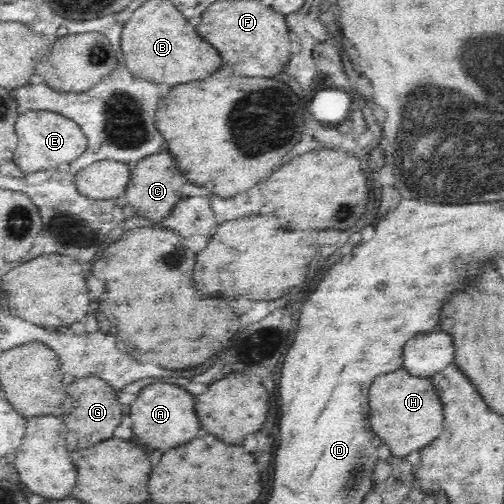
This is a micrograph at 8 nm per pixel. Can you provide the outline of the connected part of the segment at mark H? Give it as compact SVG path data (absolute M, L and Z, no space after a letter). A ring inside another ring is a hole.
M403 366L373 380L369 388L369 408L369 427L381 443L390 446L394 458L419 451L442 432L443 407L431 379L412 376Z

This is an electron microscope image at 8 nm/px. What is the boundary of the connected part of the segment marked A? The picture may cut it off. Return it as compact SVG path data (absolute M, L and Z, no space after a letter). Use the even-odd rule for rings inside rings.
M155 382L140 391L136 402L130 406L132 424L134 424L134 436L140 442L150 442L154 436L162 438L160 446L156 450L170 450L174 446L186 444L192 438L196 438L196 432L200 430L200 422L194 412L194 396L178 385L166 384L166 382Z

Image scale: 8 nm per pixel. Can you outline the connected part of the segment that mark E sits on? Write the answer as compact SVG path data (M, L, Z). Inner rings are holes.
M28 109L18 117L15 129L19 141L13 161L26 174L74 162L85 153L88 146L87 136L78 123L55 112Z

